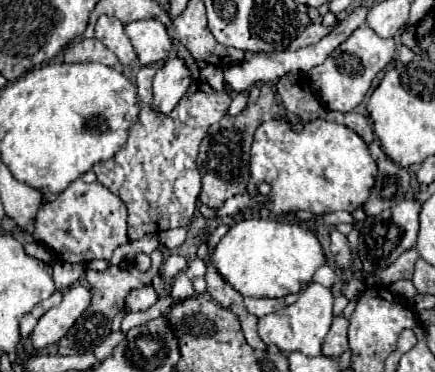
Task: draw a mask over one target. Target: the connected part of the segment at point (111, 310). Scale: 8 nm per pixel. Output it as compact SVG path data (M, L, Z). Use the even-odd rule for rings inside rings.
M159 249L154 250L151 255L151 267L149 272L139 272L133 262L123 260L117 266L109 266L103 272L95 272L95 270L87 270L87 280L91 284L91 294L93 294L93 302L91 306L81 314L81 318L71 326L71 330L67 332L67 336L61 338L59 342L59 354L69 356L69 354L85 354L85 352L93 352L93 348L97 344L101 344L101 340L105 336L111 334L111 320L115 318L115 314L121 312L123 308L123 298L127 296L129 290L139 288L147 282L152 282L154 276L159 273L159 270L164 262L164 257Z

